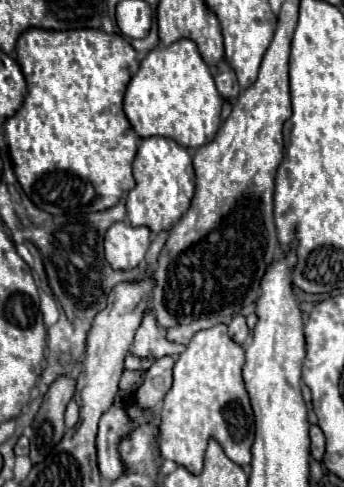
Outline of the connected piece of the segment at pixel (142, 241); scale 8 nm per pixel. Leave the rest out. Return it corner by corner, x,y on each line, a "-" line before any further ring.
113,223
105,233
105,259
113,269
127,271
137,267
149,249
149,229
129,223

